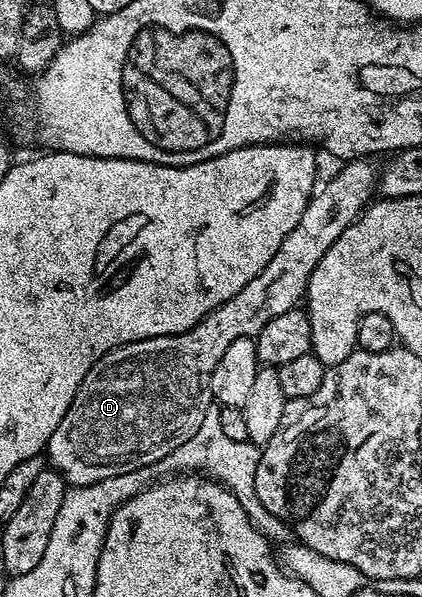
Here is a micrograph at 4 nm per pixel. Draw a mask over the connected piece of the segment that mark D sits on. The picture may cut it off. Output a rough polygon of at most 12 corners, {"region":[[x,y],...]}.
{"region":[[344,162],[271,263],[186,333],[118,345],[47,446],[70,486],[155,466],[223,351],[302,304],[379,185]]}

